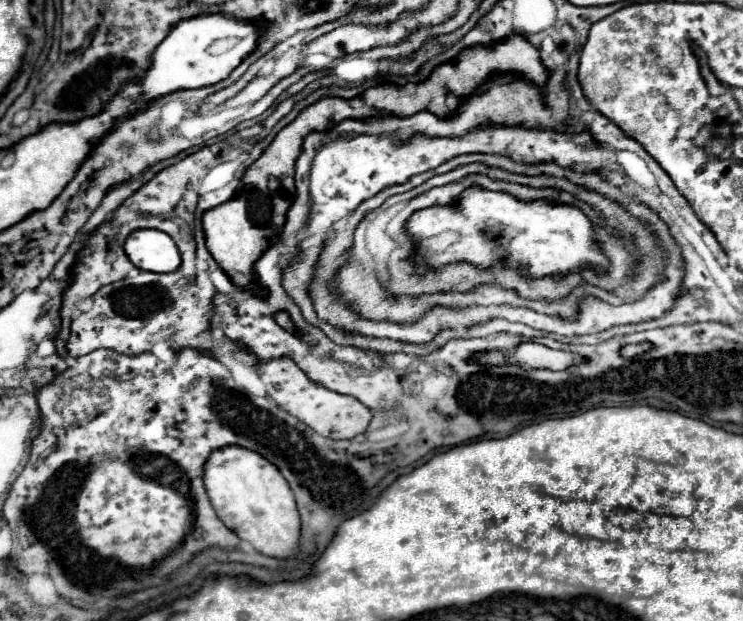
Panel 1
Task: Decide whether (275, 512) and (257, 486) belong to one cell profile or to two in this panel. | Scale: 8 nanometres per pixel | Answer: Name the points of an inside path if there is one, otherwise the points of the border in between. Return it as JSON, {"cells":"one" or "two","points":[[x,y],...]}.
{"cells":"one","points":[[261,500]]}

